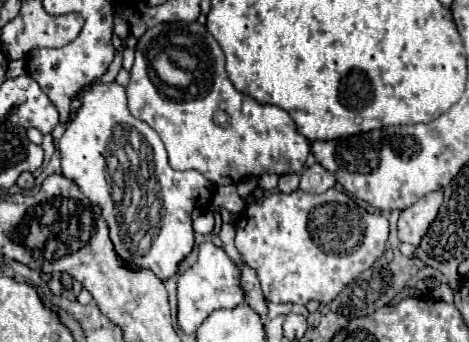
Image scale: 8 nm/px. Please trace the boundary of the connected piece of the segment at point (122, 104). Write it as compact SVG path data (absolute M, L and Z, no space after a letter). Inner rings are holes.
M116 81L86 85L74 97L80 97L80 107L68 121L58 143L62 175L74 181L94 205L100 205L116 255L128 265L128 269L148 269L160 281L170 279L194 247L192 221L208 211L214 189L212 181L198 171L176 171L168 165L162 139L148 123L130 115L126 89ZM124 149L140 161L140 177L144 177L144 185L140 187ZM110 155L118 159L118 169L114 171L112 181L108 173ZM108 183L112 185L112 195Z

